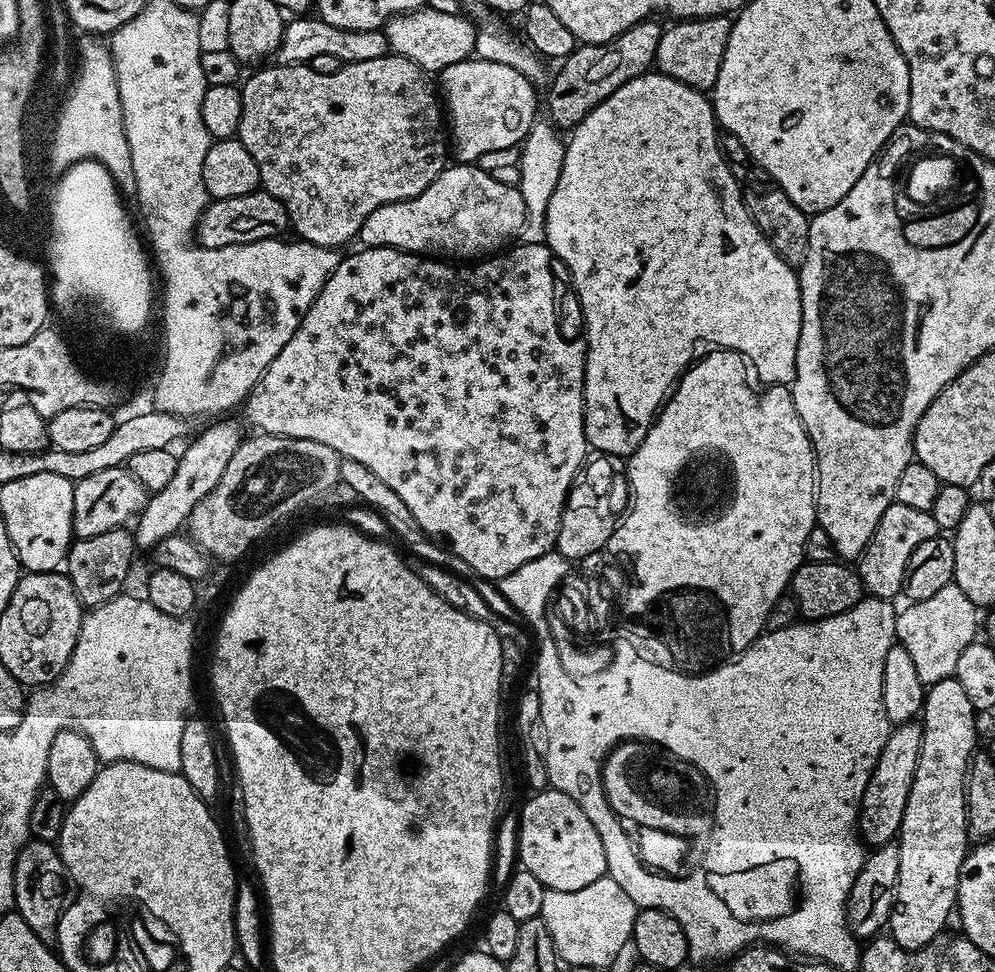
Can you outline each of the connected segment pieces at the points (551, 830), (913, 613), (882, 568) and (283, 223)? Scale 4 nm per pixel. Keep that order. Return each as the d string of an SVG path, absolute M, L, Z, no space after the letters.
M549 787L543 792L529 795L524 809L520 812L520 864L538 882L542 882L548 890L582 890L582 886L590 886L590 882L598 882L598 878L606 875L606 850L602 850L602 838L598 838L598 830L594 830L590 818L578 810L574 798L562 794L556 788Z
M953 582L942 586L938 594L913 600L907 606L909 608L901 607L896 613L896 640L899 647L904 648L906 654L910 654L910 659L918 670L918 678L922 678L926 686L953 679L962 650L973 644L978 636L976 605L972 604L970 598L966 598L966 594L962 594L960 587Z
M892 503L886 514L878 518L878 526L858 558L858 571L865 593L878 600L895 601L896 595L899 597L904 591L906 562L910 562L910 554L914 554L914 550L918 550L922 542L939 535L940 528L934 522L931 512L914 510L914 506Z
M257 190L238 198L212 200L196 223L195 237L202 248L221 248L259 240L275 240L283 237L289 228L286 206L282 206L282 202L268 192Z

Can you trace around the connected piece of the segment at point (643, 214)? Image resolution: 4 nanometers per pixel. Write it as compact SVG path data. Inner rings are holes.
M649 70L644 75L635 76L632 80L627 80L622 86L618 86L618 90L614 90L614 94L610 94L610 98L606 98L601 104L594 106L594 110L590 110L590 114L586 114L586 118L582 118L582 122L571 129L570 136L572 136L572 141L570 139L567 141L564 150L562 174L558 174L558 186L554 186L554 194L550 198L550 206L546 206L546 243L551 248L553 257L559 263L561 260L568 267L568 272L572 275L570 284L574 289L574 296L576 292L577 298L580 299L580 312L584 315L584 328L588 331L588 342L586 341L586 351L584 352L584 433L588 439L589 449L605 456L627 458L638 450L638 446L646 438L649 430L652 429L652 422L656 419L662 405L665 403L668 380L672 380L672 376L676 376L676 372L680 372L680 368L684 365L684 360L690 359L692 351L700 345L711 346L714 342L736 344L736 348L741 348L743 352L748 352L748 356L756 356L756 360L760 360L760 364L764 364L764 372L768 376L768 380L787 380L791 384L792 379L796 377L796 351L798 350L798 338L800 337L800 323L802 322L802 314L800 313L800 278L797 269L790 267L776 253L774 246L770 246L770 242L764 237L762 230L758 230L758 226L752 221L752 216L748 213L745 193L740 193L740 184L736 181L736 176L732 173L731 166L724 161L724 156L720 153L720 140L716 137L716 132L718 133L718 125L716 123L716 113L712 110L711 99L705 93L698 91L697 88L686 86L674 78L665 76L659 70Z

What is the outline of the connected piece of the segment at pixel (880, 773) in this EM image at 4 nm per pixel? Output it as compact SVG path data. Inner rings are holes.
M916 722L895 725L888 733L888 741L884 743L882 754L878 758L875 770L872 771L872 777L864 791L864 798L860 801L858 813L859 835L865 841L868 839L872 846L879 846L897 839L912 779L916 773L916 760L920 756L923 733L923 727Z

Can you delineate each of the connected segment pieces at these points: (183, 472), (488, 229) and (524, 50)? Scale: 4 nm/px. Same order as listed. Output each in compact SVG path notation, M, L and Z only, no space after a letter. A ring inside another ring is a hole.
M232 418L217 419L201 436L193 435L187 441L188 449L179 453L173 478L162 489L149 495L134 527L134 539L141 549L151 550L158 542L162 542L162 538L177 535L187 525L192 508L199 500L206 498L214 486L218 486L218 478L222 478L226 465L230 458L234 458L234 450L240 448L242 439L239 426L228 419Z
M456 162L445 167L422 194L378 206L378 210L362 222L358 240L366 248L397 248L429 258L476 262L499 253L505 245L515 241L525 214L519 187L511 188L498 182L491 172L484 172L475 163Z
M427 6L416 12L405 12L387 21L384 33L389 49L395 54L414 61L421 69L436 74L446 66L469 59L474 53L486 62L502 62L502 66L514 66L518 74L533 82L544 76L545 61L523 43L515 44L500 32L480 32L476 36L476 25L469 17L445 14ZM476 46L476 52L473 52Z

